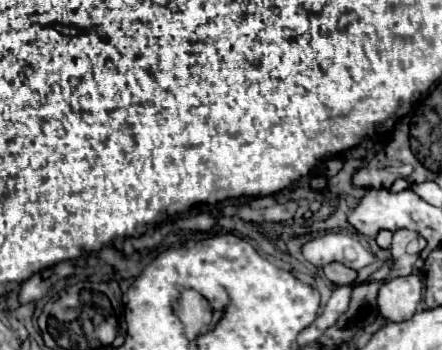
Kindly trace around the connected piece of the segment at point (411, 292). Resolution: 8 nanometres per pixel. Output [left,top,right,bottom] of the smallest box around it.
[379,276,421,322]

